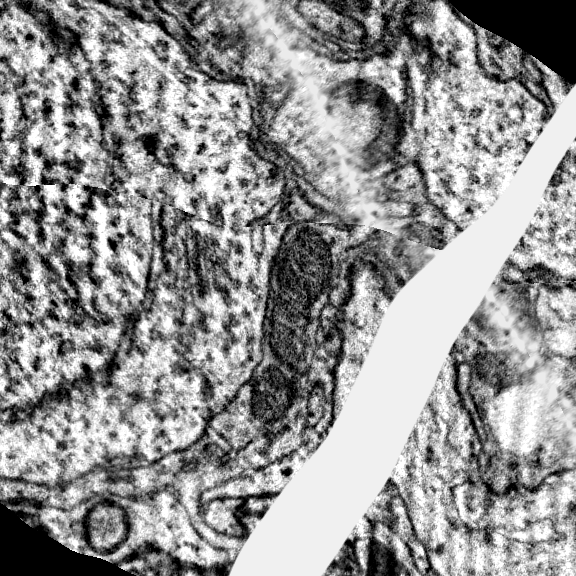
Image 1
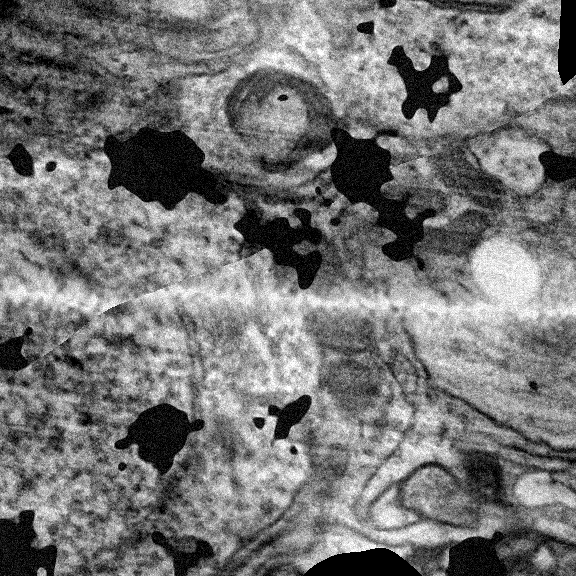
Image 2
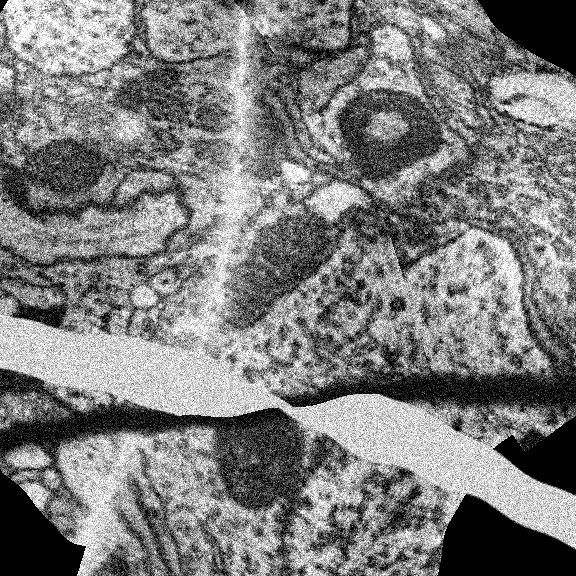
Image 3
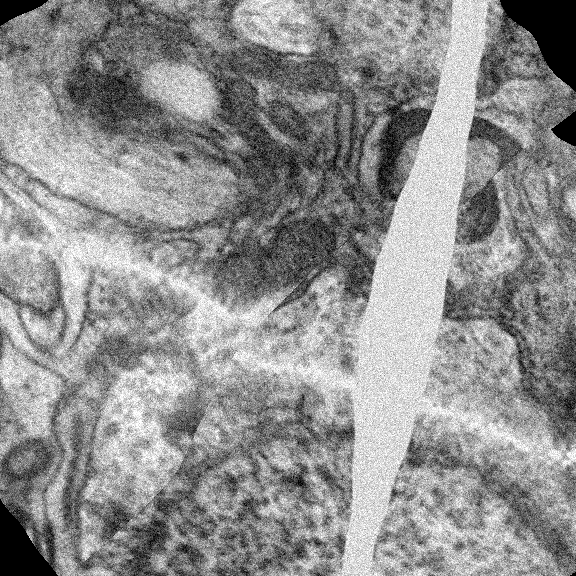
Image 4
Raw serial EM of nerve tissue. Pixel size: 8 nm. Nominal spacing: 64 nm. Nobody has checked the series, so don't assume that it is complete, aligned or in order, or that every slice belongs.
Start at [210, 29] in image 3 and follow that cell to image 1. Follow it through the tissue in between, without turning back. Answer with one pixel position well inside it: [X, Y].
[571, 326]

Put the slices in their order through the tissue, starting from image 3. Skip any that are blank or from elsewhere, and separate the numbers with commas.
3, 4, 2, 1

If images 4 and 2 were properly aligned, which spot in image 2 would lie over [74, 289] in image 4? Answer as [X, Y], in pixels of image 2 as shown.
[404, 460]

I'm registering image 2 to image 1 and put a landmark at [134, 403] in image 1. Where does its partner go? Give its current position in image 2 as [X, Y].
[235, 466]

